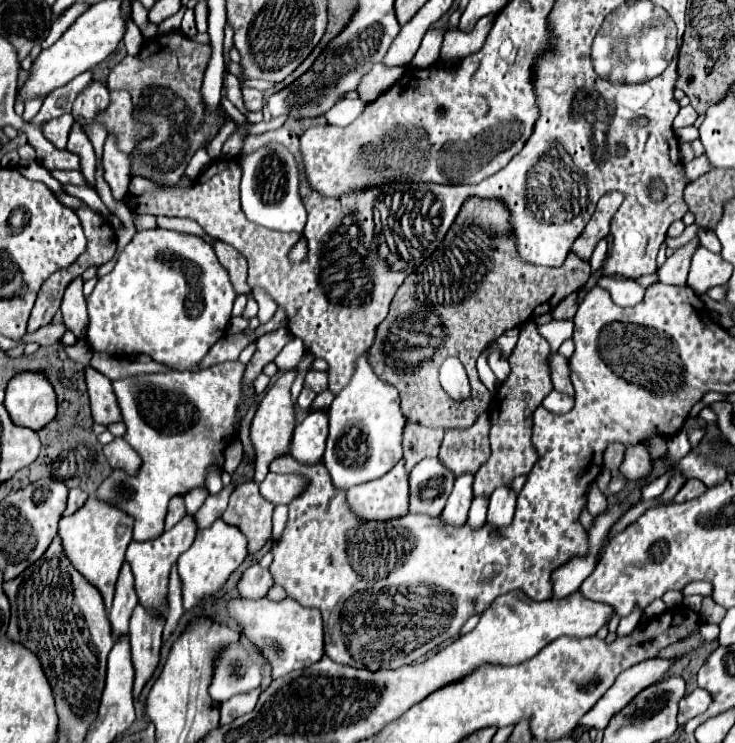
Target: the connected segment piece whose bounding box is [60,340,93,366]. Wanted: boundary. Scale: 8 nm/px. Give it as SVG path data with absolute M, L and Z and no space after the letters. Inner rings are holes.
M78 340L73 346L66 346L61 341L60 344L63 345L64 350L71 360L86 366L89 365L93 352L88 348L85 341Z

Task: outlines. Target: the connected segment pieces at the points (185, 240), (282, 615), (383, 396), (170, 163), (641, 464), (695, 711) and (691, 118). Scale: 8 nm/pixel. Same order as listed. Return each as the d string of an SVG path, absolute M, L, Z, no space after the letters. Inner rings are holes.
M161 227L141 229L123 249L113 271L105 277L99 277L93 293L87 297L87 341L93 351L103 351L113 357L147 353L155 361L185 371L195 367L205 357L209 347L225 335L227 323L231 319L233 299L235 289L229 281L227 269L219 263L209 243L205 243L197 235L169 231ZM185 273L195 273L195 285L191 285Z
M285 597L283 601L263 599L229 599L227 613L241 627L241 635L247 639L249 647L263 655L271 665L271 677L283 677L293 669L309 667L319 661L323 655L323 631L321 631L321 613L299 605L295 599Z
M365 357L357 361L349 385L333 399L327 415L329 437L323 463L337 489L349 489L379 479L401 461L405 419L399 409L399 393L393 385L377 379Z
M175 29L165 35L155 35L145 39L137 55L125 55L119 63L113 65L109 73L109 89L125 89L133 97L133 119L139 125L149 125L153 133L145 139L139 139L131 157L131 175L141 171L139 177L153 181L175 183L191 155L203 143L209 143L223 119L217 119L215 113L205 115L205 105L201 101L201 81L211 57L211 45L201 45L183 35L181 29Z
M625 445L625 457L619 465L619 475L639 481L651 471L651 461L653 459L643 445Z
M697 687L691 695L685 695L679 703L679 725L685 725L689 719L701 715L703 711L707 711L707 707L713 703L713 695L709 695L709 691Z
M687 105L687 107L681 108L679 115L675 117L675 121L673 121L673 129L685 127L685 125L693 125L693 123L695 123L695 119L697 119L697 113L695 113L695 109L693 109L691 105Z

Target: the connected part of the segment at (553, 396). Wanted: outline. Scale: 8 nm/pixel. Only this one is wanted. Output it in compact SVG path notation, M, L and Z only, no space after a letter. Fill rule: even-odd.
M551 391L545 399L543 399L543 407L551 413L557 413L557 415L563 415L567 411L571 411L573 407L573 397L565 395L565 393L559 393L559 391Z

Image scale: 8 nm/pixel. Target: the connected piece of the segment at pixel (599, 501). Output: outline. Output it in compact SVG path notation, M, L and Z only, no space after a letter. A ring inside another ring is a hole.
M596 482L591 483L589 486L587 501L587 509L589 513L591 513L592 516L599 515L599 513L605 511L607 505L607 498L599 490Z

